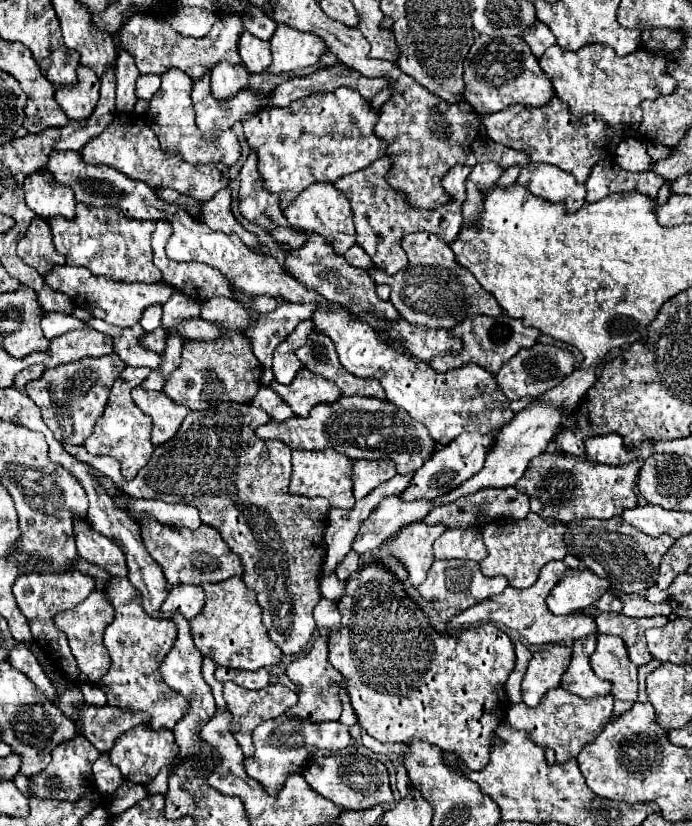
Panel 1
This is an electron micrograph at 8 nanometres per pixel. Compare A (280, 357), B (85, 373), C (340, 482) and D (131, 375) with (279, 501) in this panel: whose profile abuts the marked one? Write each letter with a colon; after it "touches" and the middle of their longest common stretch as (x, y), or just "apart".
A: apart
B: touches (72, 444)
C: touches (299, 494)
D: touches (119, 462)

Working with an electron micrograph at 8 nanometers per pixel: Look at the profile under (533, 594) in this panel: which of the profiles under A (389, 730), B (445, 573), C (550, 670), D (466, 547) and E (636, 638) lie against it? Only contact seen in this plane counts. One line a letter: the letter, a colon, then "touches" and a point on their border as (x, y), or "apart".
A: touches (487, 621)
B: touches (478, 603)
C: touches (557, 643)
D: apart
E: touches (595, 625)

